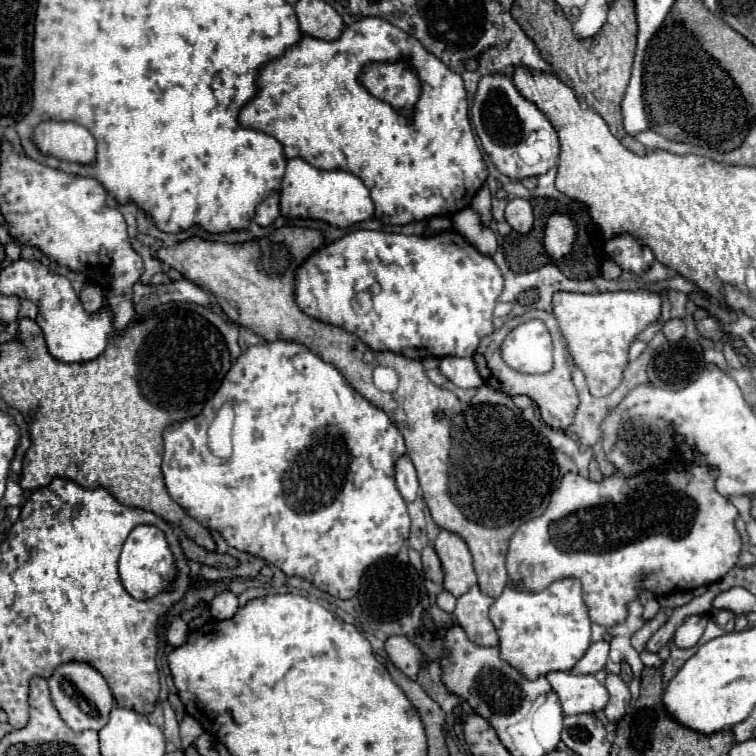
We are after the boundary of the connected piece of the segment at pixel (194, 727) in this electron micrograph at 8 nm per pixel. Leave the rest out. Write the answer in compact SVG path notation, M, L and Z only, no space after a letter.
M185 716L179 724L179 730L181 730L181 744L183 748L189 748L193 744L193 740L197 740L201 734L203 734L203 728L199 726L199 722L191 716Z

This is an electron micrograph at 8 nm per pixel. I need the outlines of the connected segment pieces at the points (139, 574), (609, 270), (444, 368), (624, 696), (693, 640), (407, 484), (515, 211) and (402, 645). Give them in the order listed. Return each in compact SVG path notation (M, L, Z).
M137 526L129 534L127 542L123 544L123 552L119 558L119 578L123 582L123 588L133 598L135 598L137 590L141 592L141 598L151 598L163 590L169 590L170 582L175 579L175 576L177 576L177 570L174 566L173 554L167 546L163 532L155 526Z
M603 260L603 266L601 266L601 276L605 280L617 280L621 276L621 268L613 262L613 260Z
M443 358L439 370L459 388L479 388L485 384L481 374L477 374L473 358Z
M611 672L607 674L605 686L607 686L609 696L611 696L609 704L605 706L605 716L611 722L617 722L625 714L625 710L627 710L627 706L631 702L631 692L629 692L627 684L617 674L611 674Z
M697 614L695 616L687 616L683 620L683 624L675 630L673 644L677 648L691 648L691 646L695 646L699 642L699 638L703 636L707 622L709 622L707 614L703 614L703 616L697 616Z
M407 456L397 460L395 480L397 480L397 488L399 488L401 496L403 496L403 500L413 502L417 498L417 494L419 494L419 480L417 480L415 468L413 468L413 464L411 464L411 460Z
M513 198L505 208L505 220L521 234L529 232L533 226L533 210L527 198Z
M391 636L385 642L385 650L387 650L391 662L395 664L395 668L399 668L407 678L415 678L417 676L421 652L419 652L419 648L415 644L411 644L403 636Z

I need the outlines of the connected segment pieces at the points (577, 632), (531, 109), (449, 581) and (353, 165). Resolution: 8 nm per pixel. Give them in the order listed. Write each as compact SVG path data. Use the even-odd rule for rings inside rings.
M575 578L557 580L537 594L513 590L509 584L493 602L489 618L501 638L501 658L529 680L555 670L571 670L591 644L591 622Z
M493 74L481 78L475 102L471 106L471 118L481 146L485 148L497 170L511 180L541 176L557 164L561 152L557 132L543 116L543 112L517 92L509 76Z
M441 530L433 546L441 558L443 572L445 572L443 588L449 590L455 598L459 598L471 586L477 584L473 564L471 564L471 552L465 540L449 530Z
M361 18L331 42L303 36L303 40L287 48L283 56L269 60L257 76L257 94L239 110L239 124L273 136L283 146L285 158L303 158L321 170L341 168L357 174L371 192L375 218L383 224L401 226L413 220L455 214L471 204L473 196L487 180L487 164L469 122L469 104L461 76L451 72L437 56L429 54L417 38L383 18ZM399 58L407 58L417 68L423 84L411 126L405 116L373 98L359 84L359 72L365 64L393 62Z

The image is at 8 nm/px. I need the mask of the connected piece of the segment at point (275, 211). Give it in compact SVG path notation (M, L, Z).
M271 192L255 210L255 222L259 226L269 226L279 216L279 192Z

